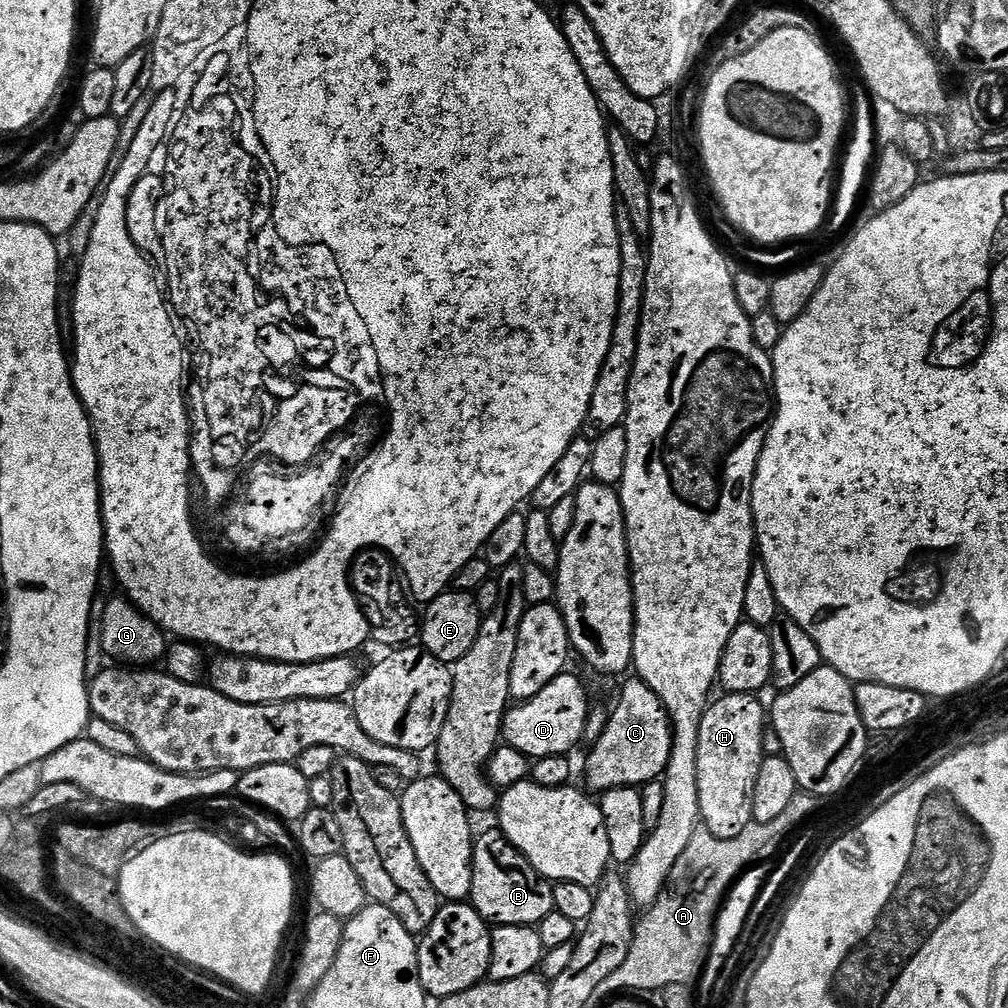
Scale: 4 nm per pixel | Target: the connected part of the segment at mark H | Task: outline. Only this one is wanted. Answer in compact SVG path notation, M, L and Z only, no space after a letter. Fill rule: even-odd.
M737 692L721 695L721 700L713 699L709 703L708 708L704 711L702 718L702 726L698 730L698 802L700 803L700 819L703 827L710 833L714 834L714 838L738 838L738 834L742 834L742 830L746 830L746 826L752 823L752 803L754 802L754 782L758 782L758 770L760 764L764 761L765 755L762 750L762 734L766 727L766 708L759 704L755 695L749 694L743 696Z

